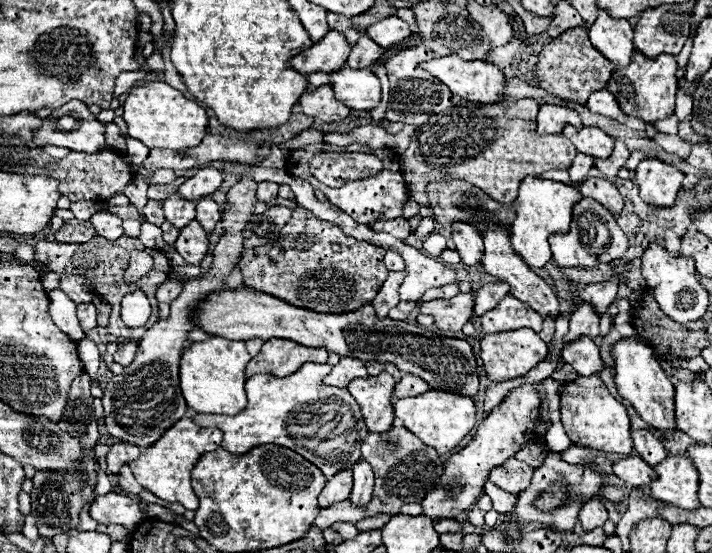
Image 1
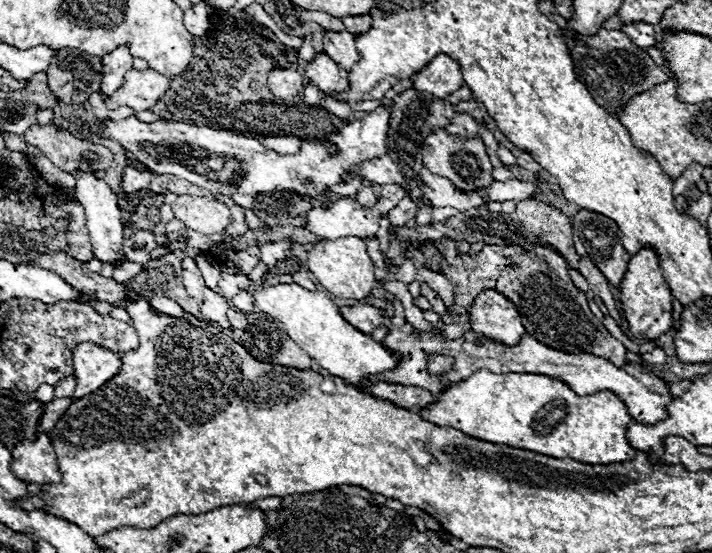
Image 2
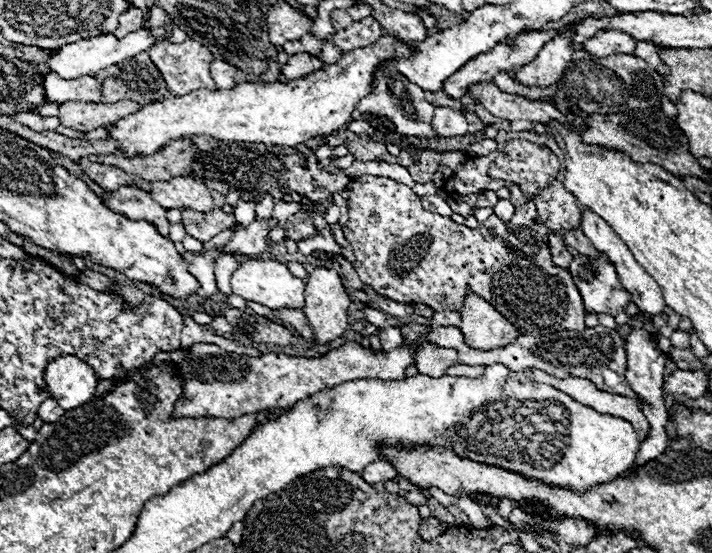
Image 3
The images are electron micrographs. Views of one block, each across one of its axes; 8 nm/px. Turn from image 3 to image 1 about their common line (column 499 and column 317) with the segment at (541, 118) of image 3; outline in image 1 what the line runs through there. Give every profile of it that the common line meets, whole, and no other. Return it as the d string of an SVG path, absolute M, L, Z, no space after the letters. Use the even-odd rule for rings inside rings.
M330 84L320 86L312 92L306 92L300 98L300 108L304 114L314 116L322 122L338 122L350 114L350 108L346 104L342 104L340 100L336 100Z

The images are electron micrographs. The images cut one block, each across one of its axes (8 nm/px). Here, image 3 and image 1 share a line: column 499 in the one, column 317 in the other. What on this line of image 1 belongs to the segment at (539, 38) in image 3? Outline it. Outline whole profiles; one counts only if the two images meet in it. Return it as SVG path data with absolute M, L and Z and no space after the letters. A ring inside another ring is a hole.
M330 30L318 44L308 48L308 52L294 56L290 60L290 68L294 68L304 76L314 72L332 74L346 66L350 48L352 48L350 42L340 32Z

